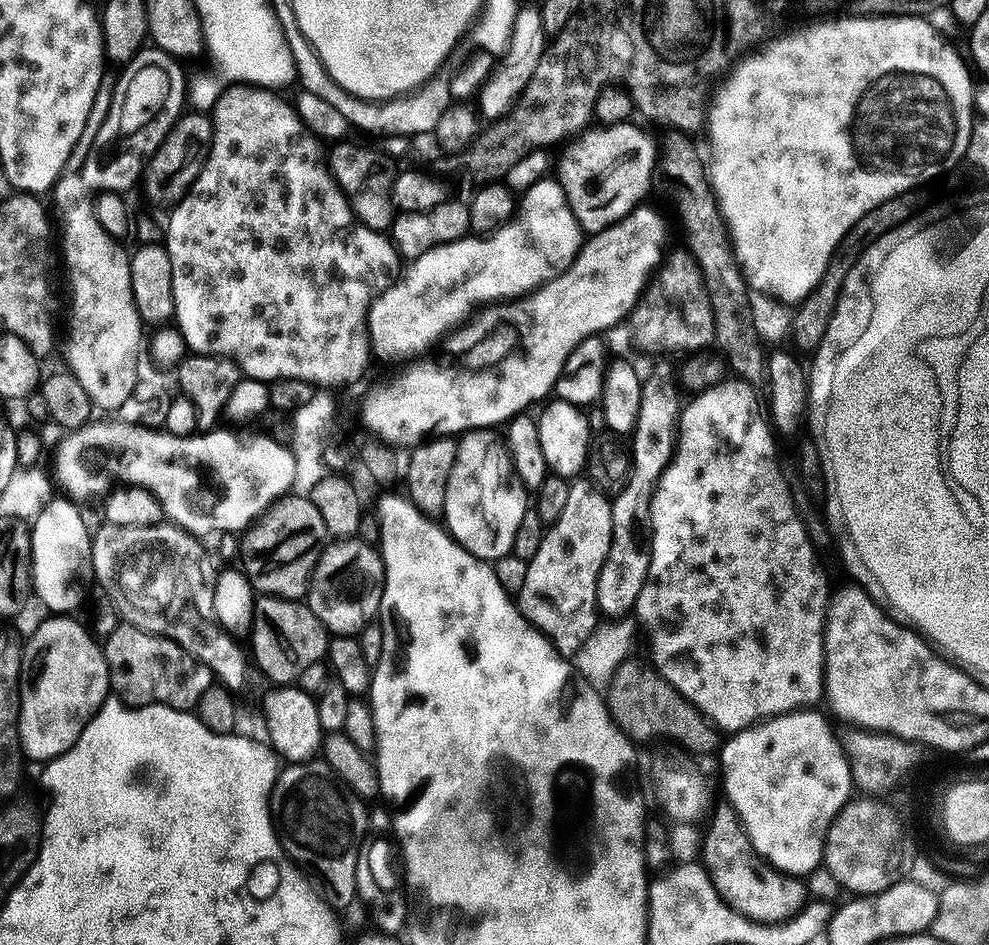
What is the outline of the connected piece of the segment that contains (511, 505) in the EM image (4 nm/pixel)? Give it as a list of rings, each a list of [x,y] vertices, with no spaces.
[[[474,428],[456,440],[454,470],[450,470],[450,478],[446,482],[446,502],[442,517],[446,531],[452,539],[478,559],[489,562],[511,553],[514,534],[518,530],[518,525],[522,523],[522,514],[530,510],[529,493],[514,470],[505,437],[501,433],[499,436],[498,433],[499,431],[490,428]]]

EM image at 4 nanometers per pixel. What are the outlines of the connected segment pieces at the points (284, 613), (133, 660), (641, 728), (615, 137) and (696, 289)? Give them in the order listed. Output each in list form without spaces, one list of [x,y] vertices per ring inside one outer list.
[[[277,596],[255,597],[250,633],[250,641],[252,640],[250,656],[254,664],[256,659],[257,666],[272,679],[273,685],[295,685],[300,679],[302,670],[306,670],[306,666],[319,664],[327,657],[329,639],[328,629],[315,616],[307,603]]]
[[[117,623],[116,629],[103,641],[108,667],[108,683],[115,699],[130,708],[165,704],[180,712],[195,709],[198,698],[214,682],[210,669],[198,662],[170,638],[142,630],[133,624]]]
[[[627,658],[614,671],[606,689],[606,703],[612,720],[633,742],[648,740],[651,736],[666,736],[681,744],[688,754],[715,753],[721,747],[722,736],[715,724],[703,716],[651,663]]]
[[[633,122],[588,126],[563,145],[558,179],[570,210],[585,233],[601,232],[633,212],[658,168],[658,144]]]
[[[679,250],[680,252],[669,251],[667,255],[660,260],[658,267],[652,273],[649,281],[644,286],[644,291],[640,293],[639,300],[636,301],[636,307],[632,309],[630,313],[630,320],[632,319],[632,340],[641,348],[641,353],[652,354],[648,352],[684,352],[683,354],[692,354],[697,350],[704,350],[707,344],[711,345],[716,339],[714,334],[714,314],[710,310],[710,298],[708,297],[708,292],[704,289],[704,279],[700,273],[700,268],[696,264],[696,259],[692,257],[687,250]]]

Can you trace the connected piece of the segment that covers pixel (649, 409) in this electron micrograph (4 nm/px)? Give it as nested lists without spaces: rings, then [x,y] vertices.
[[[655,374],[642,384],[636,428],[630,434],[630,467],[622,484],[624,489],[617,496],[611,497],[612,541],[606,554],[606,562],[602,562],[602,570],[598,574],[596,606],[603,615],[604,612],[608,615],[605,617],[627,617],[636,607],[638,594],[642,594],[652,553],[650,540],[645,532],[652,522],[652,495],[665,466],[672,461],[681,407],[681,401],[676,401],[675,388],[661,374]]]

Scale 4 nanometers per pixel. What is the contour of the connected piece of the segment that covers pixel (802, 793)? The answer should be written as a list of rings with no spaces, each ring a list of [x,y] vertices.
[[[816,710],[786,712],[783,716],[773,716],[753,724],[751,728],[733,732],[723,741],[718,752],[720,768],[724,771],[727,803],[740,816],[754,850],[778,871],[797,878],[807,877],[822,864],[828,828],[854,792],[843,743],[838,736],[836,740],[831,726],[812,711]]]

